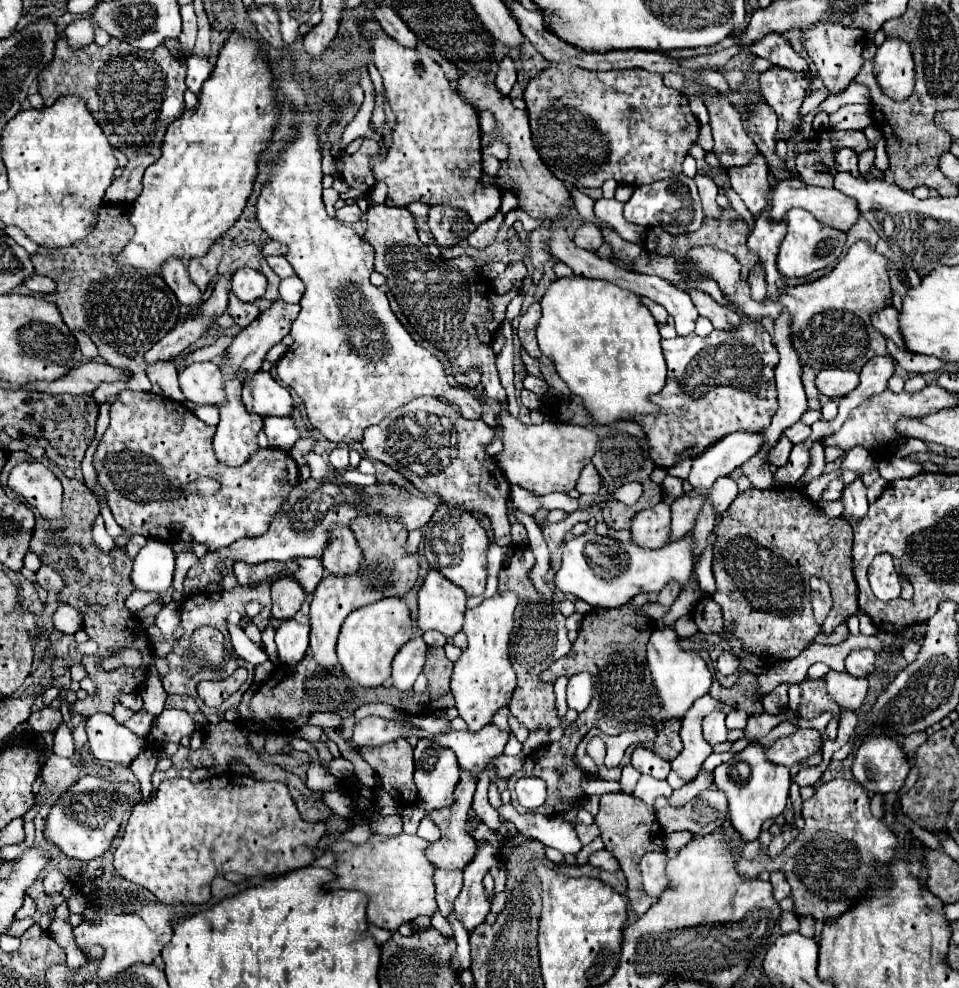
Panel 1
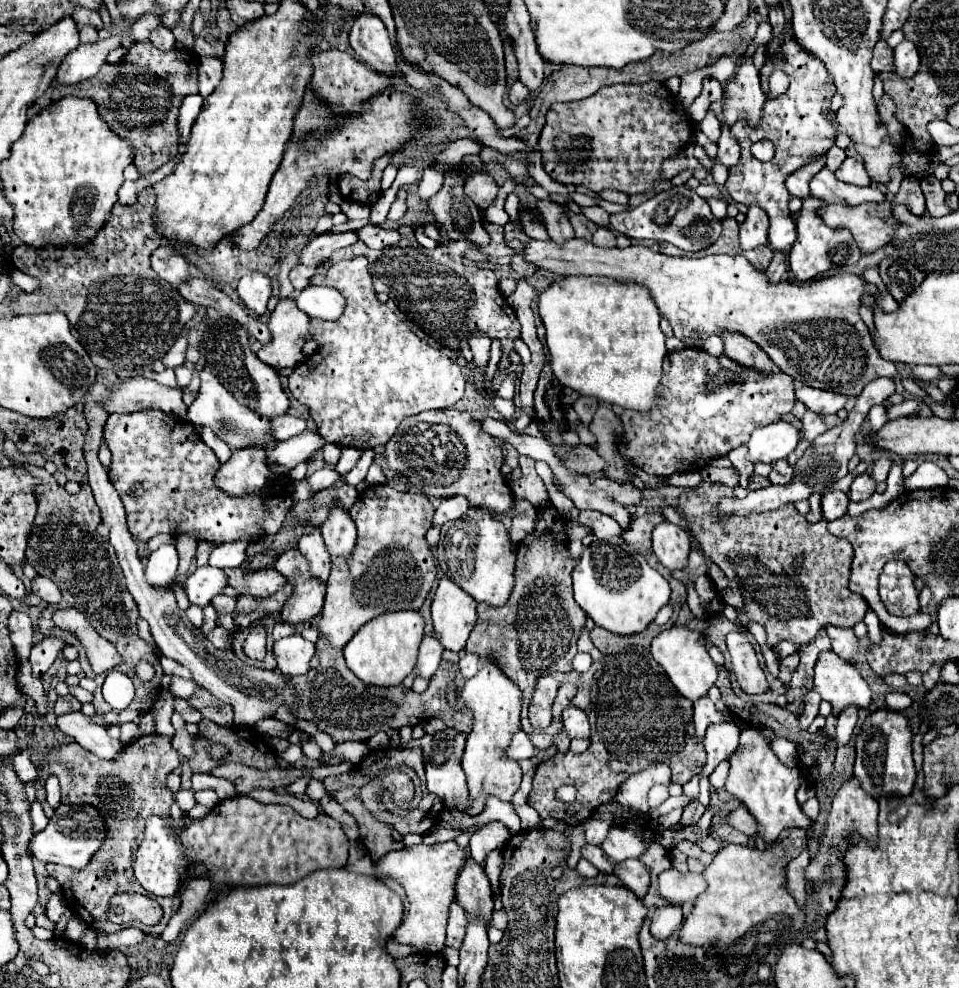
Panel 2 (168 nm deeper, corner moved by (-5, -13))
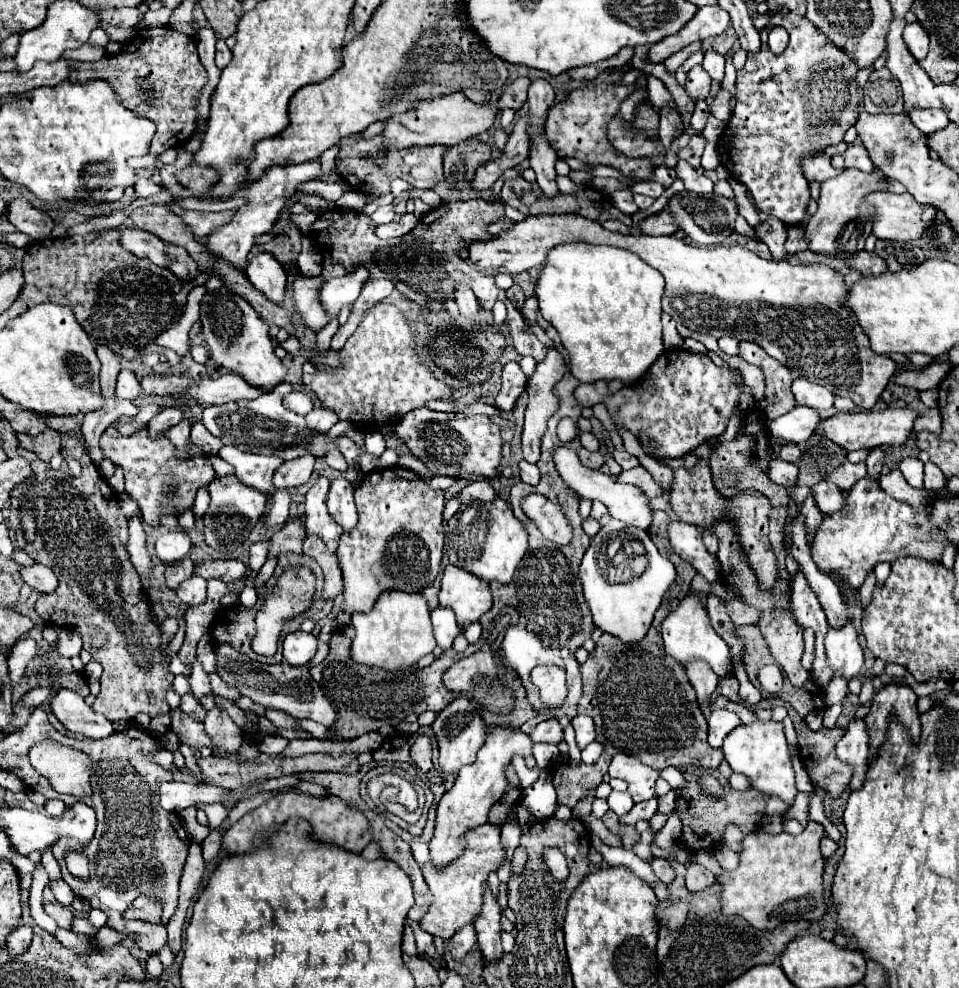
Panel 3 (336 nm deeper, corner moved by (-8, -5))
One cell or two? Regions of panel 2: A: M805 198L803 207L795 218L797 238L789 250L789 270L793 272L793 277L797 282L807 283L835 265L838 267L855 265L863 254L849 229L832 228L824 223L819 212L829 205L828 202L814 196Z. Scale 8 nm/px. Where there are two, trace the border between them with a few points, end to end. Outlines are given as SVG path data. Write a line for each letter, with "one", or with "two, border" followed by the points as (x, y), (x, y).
A: one

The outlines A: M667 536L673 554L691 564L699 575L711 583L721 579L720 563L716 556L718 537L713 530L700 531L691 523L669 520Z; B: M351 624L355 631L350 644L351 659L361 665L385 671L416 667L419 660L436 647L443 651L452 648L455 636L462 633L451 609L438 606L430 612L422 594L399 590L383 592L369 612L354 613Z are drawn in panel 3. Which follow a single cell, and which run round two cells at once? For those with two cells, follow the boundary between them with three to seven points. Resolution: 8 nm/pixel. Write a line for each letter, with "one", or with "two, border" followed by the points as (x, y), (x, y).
A: two, border (702, 531), (701, 539), (704, 547), (715, 556)
B: two, border (430, 612), (429, 619), (436, 646)

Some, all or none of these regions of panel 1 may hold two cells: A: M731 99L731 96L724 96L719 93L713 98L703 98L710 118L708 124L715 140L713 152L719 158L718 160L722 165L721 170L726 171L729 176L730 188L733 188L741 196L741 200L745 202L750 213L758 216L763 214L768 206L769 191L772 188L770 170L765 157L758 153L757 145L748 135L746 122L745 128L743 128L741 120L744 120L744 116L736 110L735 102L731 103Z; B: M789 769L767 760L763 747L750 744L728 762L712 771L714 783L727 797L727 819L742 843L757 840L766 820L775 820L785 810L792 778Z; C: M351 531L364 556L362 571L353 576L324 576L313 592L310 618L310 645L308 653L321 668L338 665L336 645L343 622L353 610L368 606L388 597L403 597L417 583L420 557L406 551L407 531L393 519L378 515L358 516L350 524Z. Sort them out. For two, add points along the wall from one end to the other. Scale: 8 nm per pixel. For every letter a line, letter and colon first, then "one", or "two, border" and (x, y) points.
A: two, border (757, 153), (746, 163), (740, 166), (731, 166), (726, 171)
B: one
C: one

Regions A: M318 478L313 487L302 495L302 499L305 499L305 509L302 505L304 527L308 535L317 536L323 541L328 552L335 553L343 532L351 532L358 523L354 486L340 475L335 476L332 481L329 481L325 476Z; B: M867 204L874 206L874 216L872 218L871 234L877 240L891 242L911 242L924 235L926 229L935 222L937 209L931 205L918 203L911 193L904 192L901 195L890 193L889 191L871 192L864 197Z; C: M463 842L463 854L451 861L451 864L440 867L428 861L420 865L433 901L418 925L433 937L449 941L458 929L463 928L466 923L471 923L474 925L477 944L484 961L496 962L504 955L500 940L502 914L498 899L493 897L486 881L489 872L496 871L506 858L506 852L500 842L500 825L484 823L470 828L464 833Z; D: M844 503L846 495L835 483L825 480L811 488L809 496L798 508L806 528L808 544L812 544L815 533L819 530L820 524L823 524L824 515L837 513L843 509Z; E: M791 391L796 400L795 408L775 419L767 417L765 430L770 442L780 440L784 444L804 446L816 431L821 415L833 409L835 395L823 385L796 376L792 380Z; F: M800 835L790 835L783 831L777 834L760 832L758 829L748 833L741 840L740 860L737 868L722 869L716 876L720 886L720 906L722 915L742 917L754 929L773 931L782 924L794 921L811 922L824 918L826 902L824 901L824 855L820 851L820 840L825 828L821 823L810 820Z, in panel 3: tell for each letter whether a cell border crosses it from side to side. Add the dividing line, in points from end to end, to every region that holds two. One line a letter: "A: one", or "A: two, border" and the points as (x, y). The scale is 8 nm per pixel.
A: two, border (330, 481), (325, 499), (326, 508), (330, 517), (344, 531)
B: one
C: two, border (485, 883), (483, 885), (482, 902), (472, 923)
D: two, border (811, 491), (816, 506), (824, 514)
E: two, border (796, 405), (808, 406), (821, 414)
F: one

